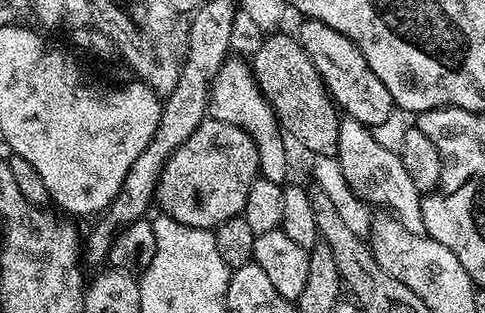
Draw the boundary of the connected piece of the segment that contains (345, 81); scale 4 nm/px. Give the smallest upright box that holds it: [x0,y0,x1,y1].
[310,27,394,127]

